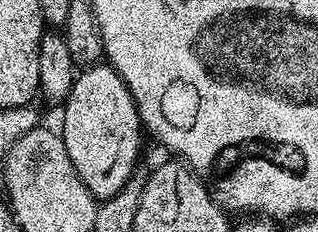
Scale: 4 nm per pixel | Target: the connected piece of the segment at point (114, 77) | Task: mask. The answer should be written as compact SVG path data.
M90 66L75 78L72 93L61 111L64 149L68 149L80 181L84 181L95 200L116 197L139 166L138 150L144 140L142 118L138 116L128 85L113 67Z

